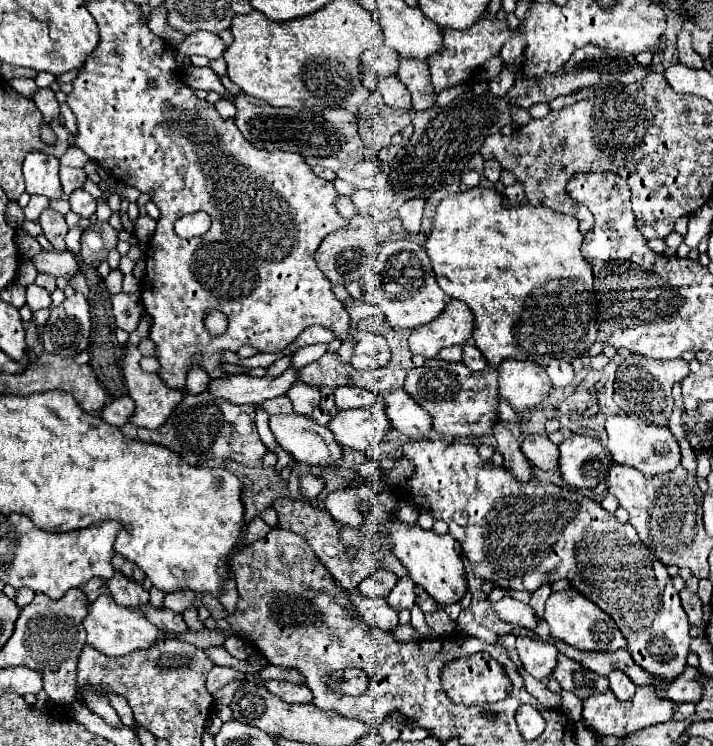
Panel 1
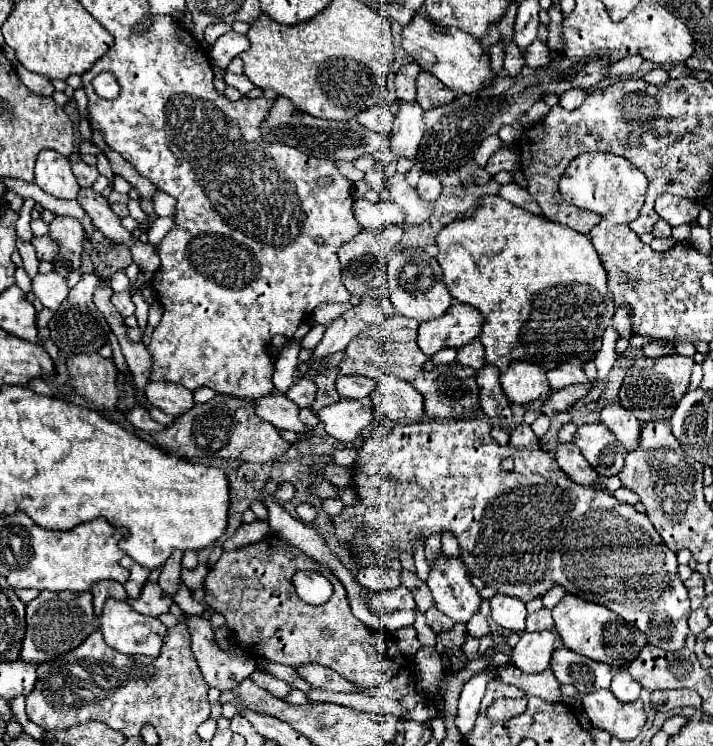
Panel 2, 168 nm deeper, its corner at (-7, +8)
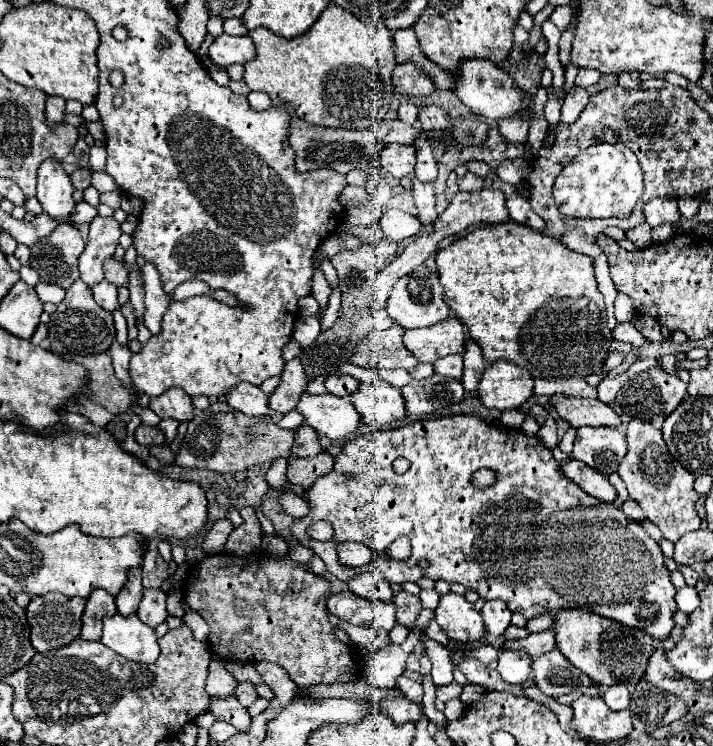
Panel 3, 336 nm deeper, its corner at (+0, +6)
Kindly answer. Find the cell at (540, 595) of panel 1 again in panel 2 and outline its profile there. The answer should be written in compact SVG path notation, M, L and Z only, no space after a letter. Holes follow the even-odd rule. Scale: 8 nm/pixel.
M545 606L541 610L537 610L535 614L527 616L527 632L541 632L541 630L553 630L553 618L551 618L551 610L547 610Z

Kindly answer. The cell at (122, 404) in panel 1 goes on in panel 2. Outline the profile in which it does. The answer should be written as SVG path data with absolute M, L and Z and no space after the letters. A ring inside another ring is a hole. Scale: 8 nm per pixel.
M135 404L129 412L125 412L125 420L127 420L129 424L133 424L135 428L145 430L145 432L159 432L159 430L165 428L163 424L157 424L155 420L151 420L149 412L147 412L143 406L139 406L139 404Z

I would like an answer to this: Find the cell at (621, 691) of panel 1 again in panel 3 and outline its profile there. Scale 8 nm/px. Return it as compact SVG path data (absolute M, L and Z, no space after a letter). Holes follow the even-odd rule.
M618 684L618 686L612 686L612 688L606 688L604 692L604 702L608 704L610 710L624 710L628 708L628 702L630 702L630 692L624 684Z

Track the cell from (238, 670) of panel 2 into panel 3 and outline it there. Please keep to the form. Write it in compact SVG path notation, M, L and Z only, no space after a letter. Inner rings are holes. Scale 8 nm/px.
M234 696L224 700L212 700L210 712L216 716L216 720L224 720L238 730L246 730L250 726L248 710L244 710L244 706Z

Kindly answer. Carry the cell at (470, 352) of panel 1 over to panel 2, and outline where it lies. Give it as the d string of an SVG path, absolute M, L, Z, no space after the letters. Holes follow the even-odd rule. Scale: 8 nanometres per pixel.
M475 338L467 346L461 346L457 352L457 362L463 366L471 366L475 370L483 368L485 366L485 352L483 352L481 342Z

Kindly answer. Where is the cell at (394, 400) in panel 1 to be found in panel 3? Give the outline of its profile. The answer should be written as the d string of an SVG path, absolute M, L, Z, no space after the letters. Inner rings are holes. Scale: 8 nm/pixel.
M384 380L362 384L358 392L350 396L350 400L362 416L362 422L372 428L388 428L390 424L402 422L406 418L400 388L394 388Z

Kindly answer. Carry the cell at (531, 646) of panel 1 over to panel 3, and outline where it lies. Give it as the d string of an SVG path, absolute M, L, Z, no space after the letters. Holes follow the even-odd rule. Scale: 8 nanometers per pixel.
M498 650L498 674L508 684L522 684L532 672L532 658L526 652Z

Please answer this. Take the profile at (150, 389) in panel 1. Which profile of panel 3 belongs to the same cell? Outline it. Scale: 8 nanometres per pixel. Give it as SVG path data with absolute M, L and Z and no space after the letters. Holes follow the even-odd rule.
M172 388L162 396L150 398L150 410L160 418L172 418L178 422L188 422L194 416L192 398L186 392L180 392L180 388Z

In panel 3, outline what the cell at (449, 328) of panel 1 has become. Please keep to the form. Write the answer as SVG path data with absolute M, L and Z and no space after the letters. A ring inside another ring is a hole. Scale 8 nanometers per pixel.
M448 318L428 328L404 330L404 346L418 362L436 362L448 354L464 352L466 328L456 318Z

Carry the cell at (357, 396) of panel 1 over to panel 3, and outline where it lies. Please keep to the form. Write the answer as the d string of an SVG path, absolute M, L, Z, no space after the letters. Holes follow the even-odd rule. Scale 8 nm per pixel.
M338 374L338 376L330 376L326 380L326 388L330 394L334 396L350 396L356 392L358 388L358 380L354 380L352 376L346 376L346 374Z

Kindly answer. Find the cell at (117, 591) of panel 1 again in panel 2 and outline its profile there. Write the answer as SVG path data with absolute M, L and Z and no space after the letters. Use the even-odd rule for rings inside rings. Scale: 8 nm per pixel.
M147 582L139 594L139 598L127 598L127 604L135 608L135 612L139 614L147 614L147 616L159 616L163 612L169 610L171 606L171 596L167 596L159 584L151 584Z

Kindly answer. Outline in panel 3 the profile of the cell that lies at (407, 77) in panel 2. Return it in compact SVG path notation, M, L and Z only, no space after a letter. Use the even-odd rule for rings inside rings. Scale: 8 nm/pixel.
M402 100L400 102L400 108L398 108L398 118L404 124L414 124L416 122L416 116L418 116L418 110L420 108L412 100Z

